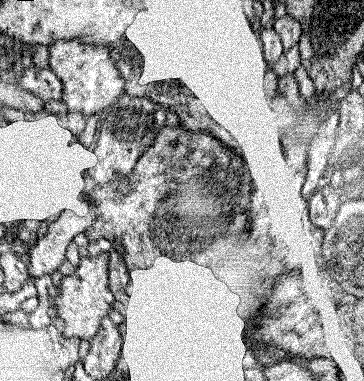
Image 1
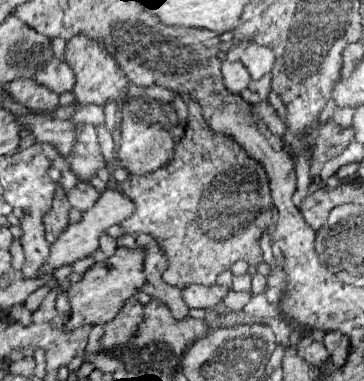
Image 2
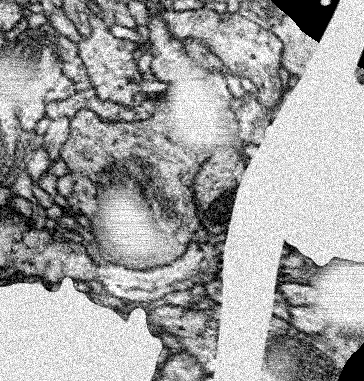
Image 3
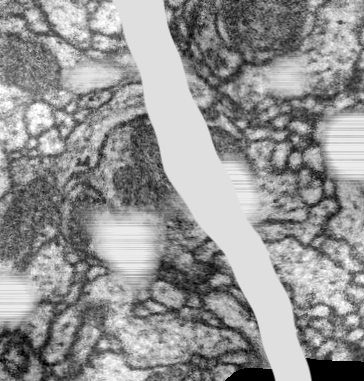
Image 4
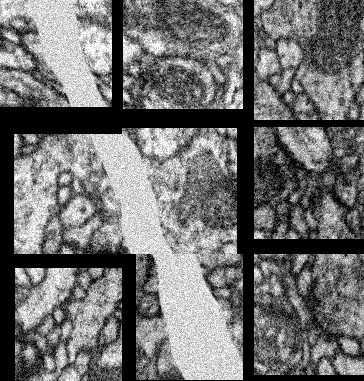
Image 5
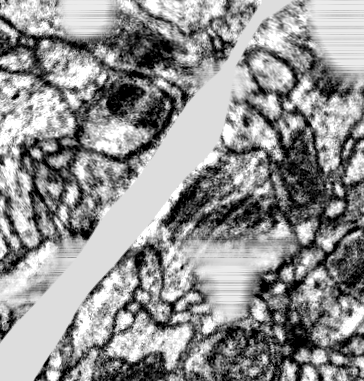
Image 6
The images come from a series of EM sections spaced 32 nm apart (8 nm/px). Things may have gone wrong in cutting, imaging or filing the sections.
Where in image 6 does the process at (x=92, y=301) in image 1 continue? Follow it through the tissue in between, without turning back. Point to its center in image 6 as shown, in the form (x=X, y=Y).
(x=95, y=312)

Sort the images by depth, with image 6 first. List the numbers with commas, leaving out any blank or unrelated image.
6, 5, 4, 3, 2, 1

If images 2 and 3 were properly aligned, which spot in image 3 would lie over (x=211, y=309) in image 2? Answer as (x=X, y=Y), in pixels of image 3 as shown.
(x=38, y=144)

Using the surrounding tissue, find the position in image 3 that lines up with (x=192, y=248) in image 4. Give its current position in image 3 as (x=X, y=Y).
(x=148, y=119)

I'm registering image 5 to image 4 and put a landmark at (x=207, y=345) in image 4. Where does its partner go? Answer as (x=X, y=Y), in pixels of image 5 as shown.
(x=19, y=239)

